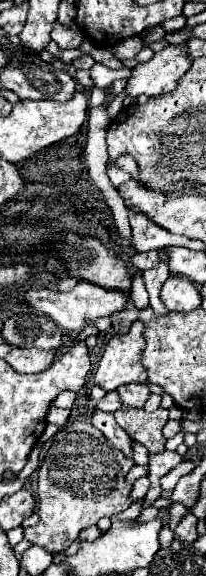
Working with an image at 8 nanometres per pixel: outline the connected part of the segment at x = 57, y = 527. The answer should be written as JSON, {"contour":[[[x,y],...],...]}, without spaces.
{"contour":[[[75,421],[61,427],[39,467],[37,511],[41,519],[35,527],[25,527],[25,539],[47,549],[51,555],[67,551],[81,529],[97,525],[101,517],[111,517],[131,505],[131,487],[125,483],[125,475],[133,463],[133,459],[125,459],[89,421]]]}

